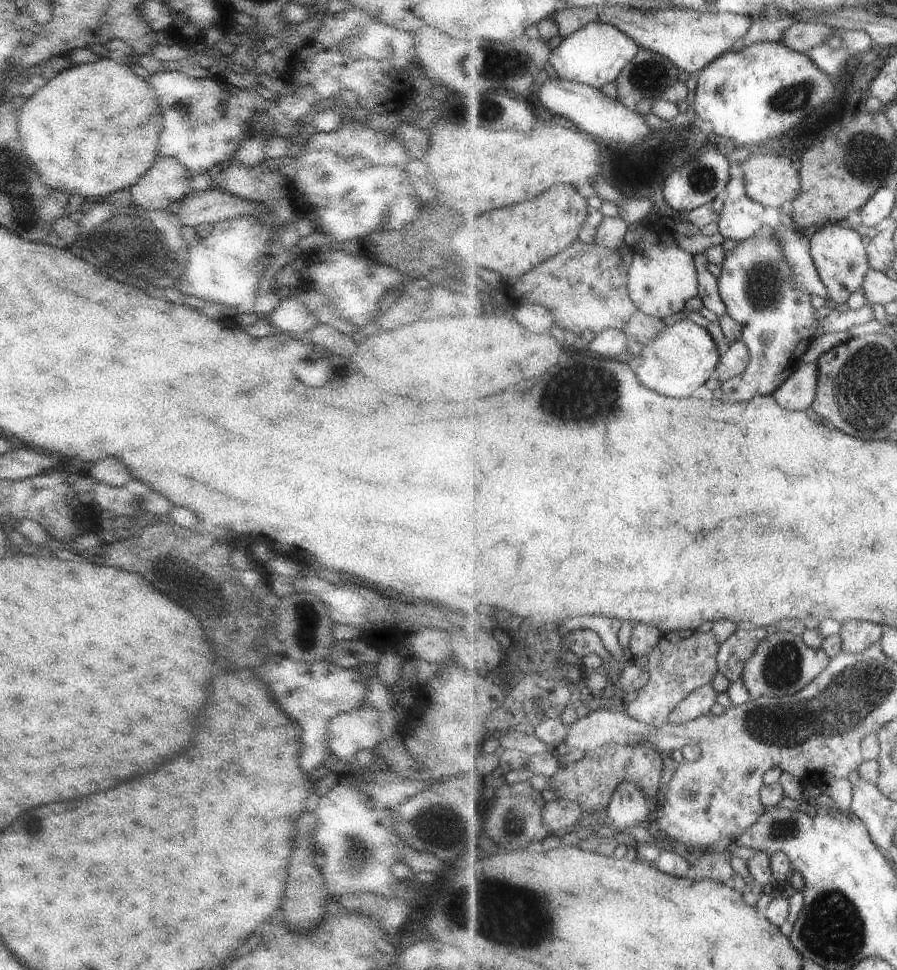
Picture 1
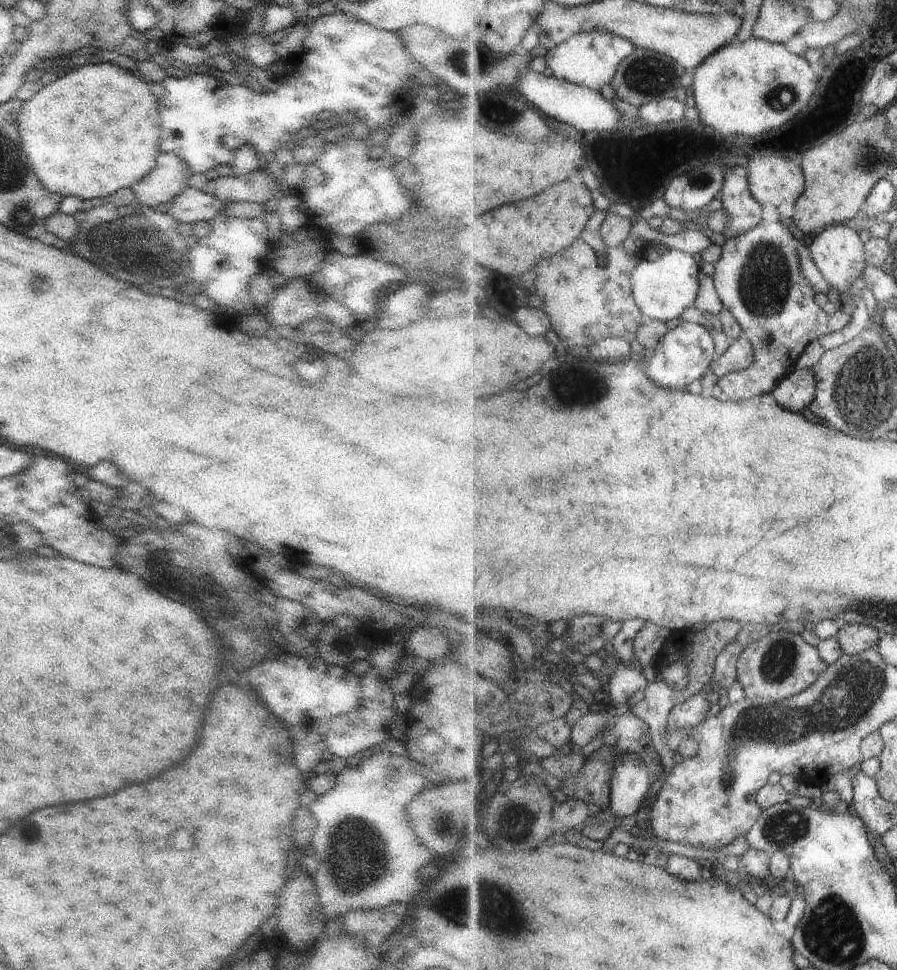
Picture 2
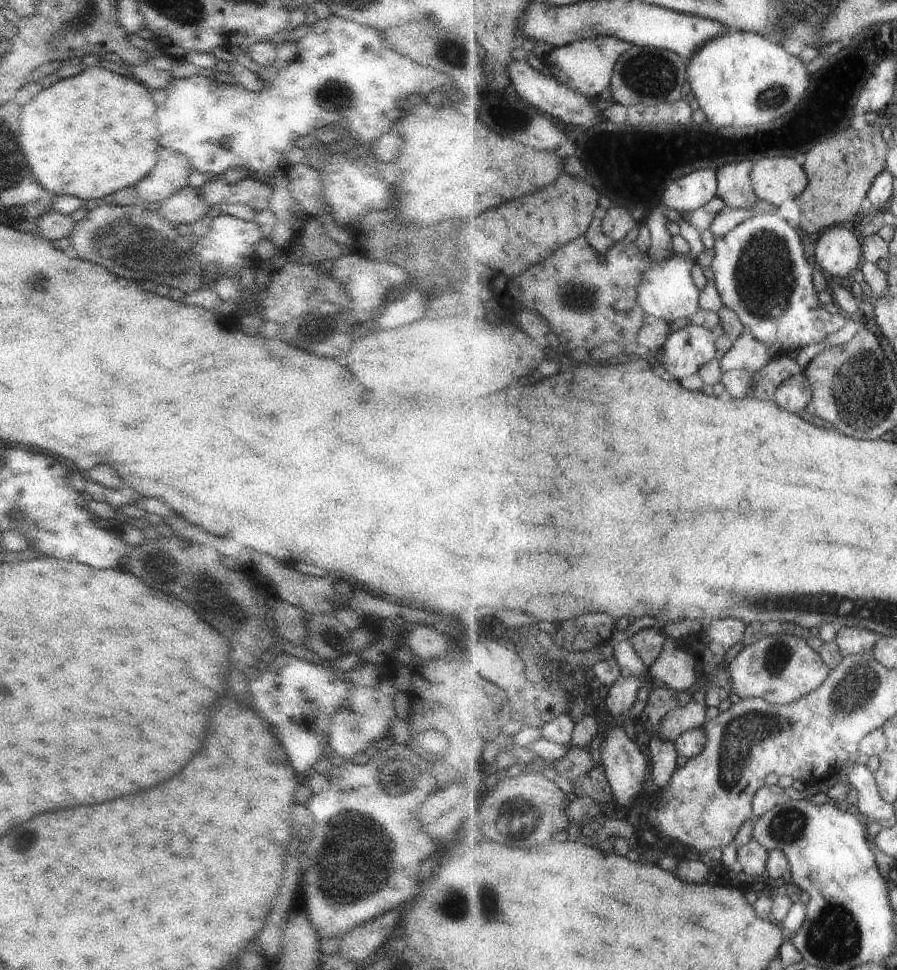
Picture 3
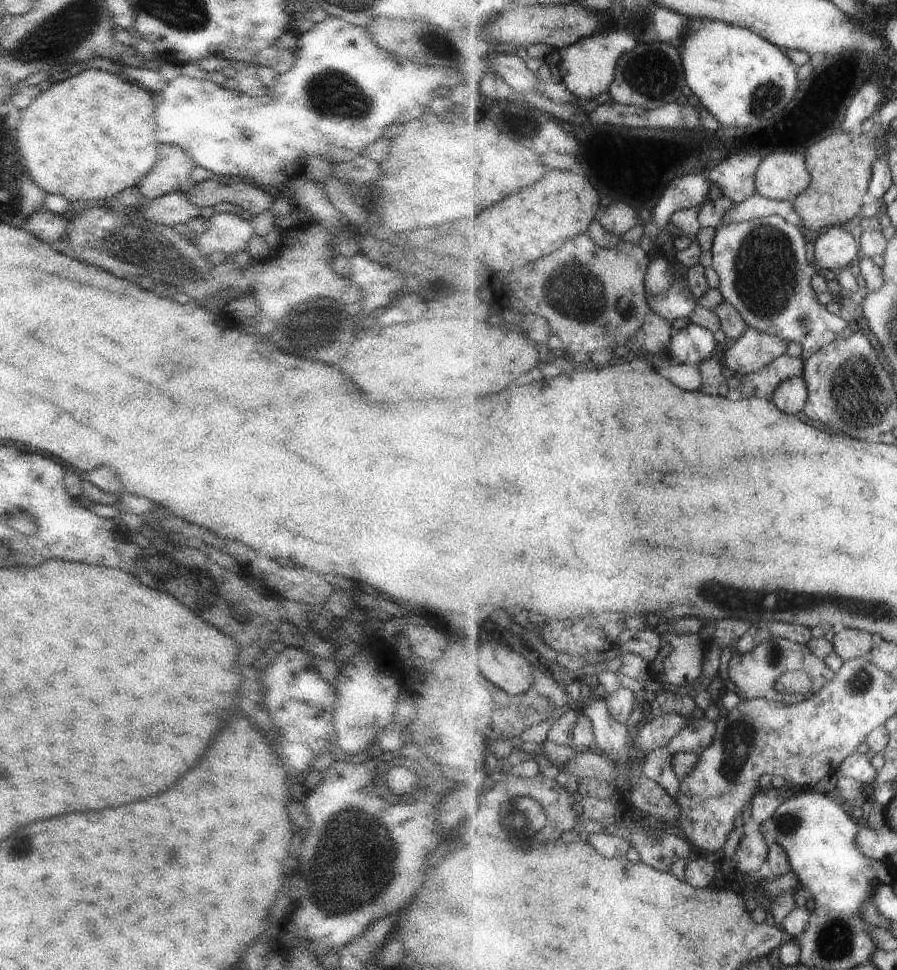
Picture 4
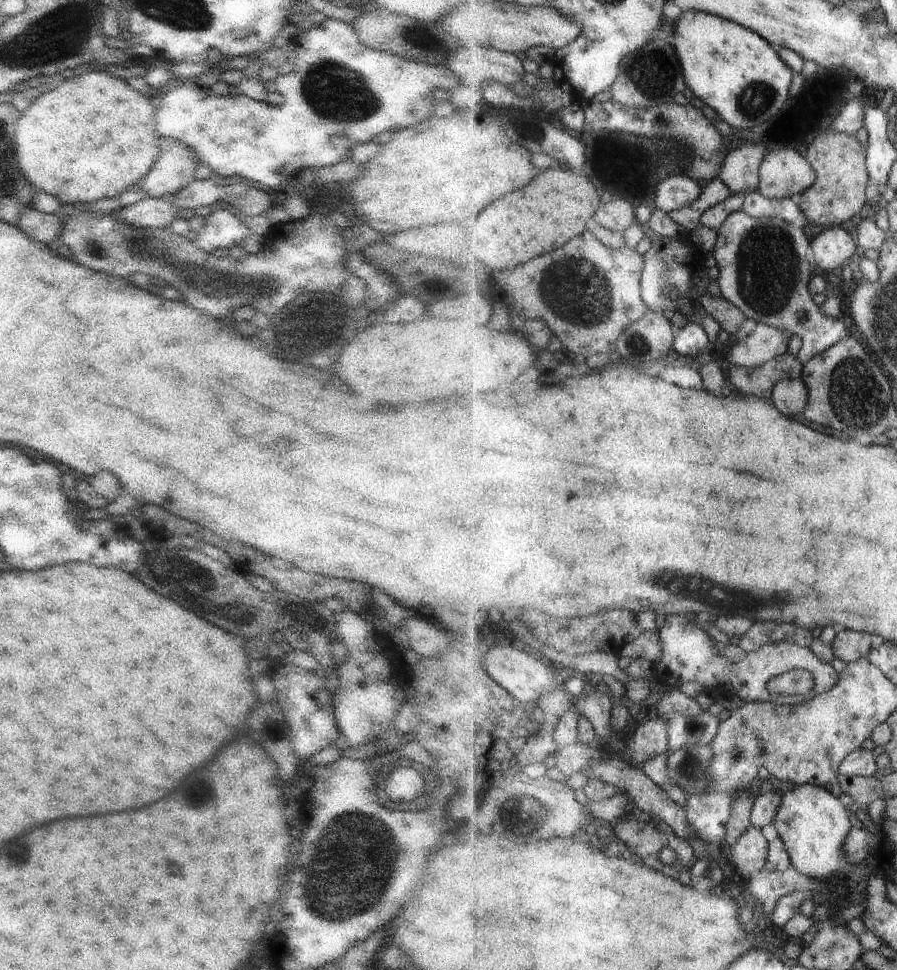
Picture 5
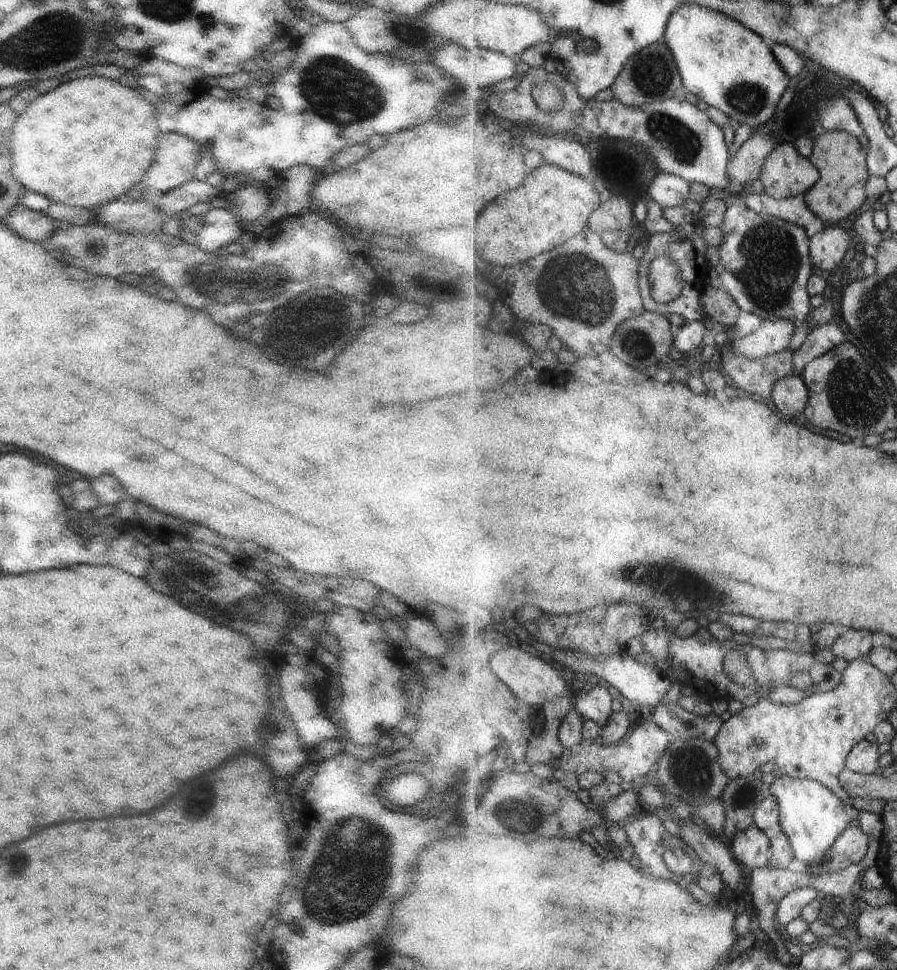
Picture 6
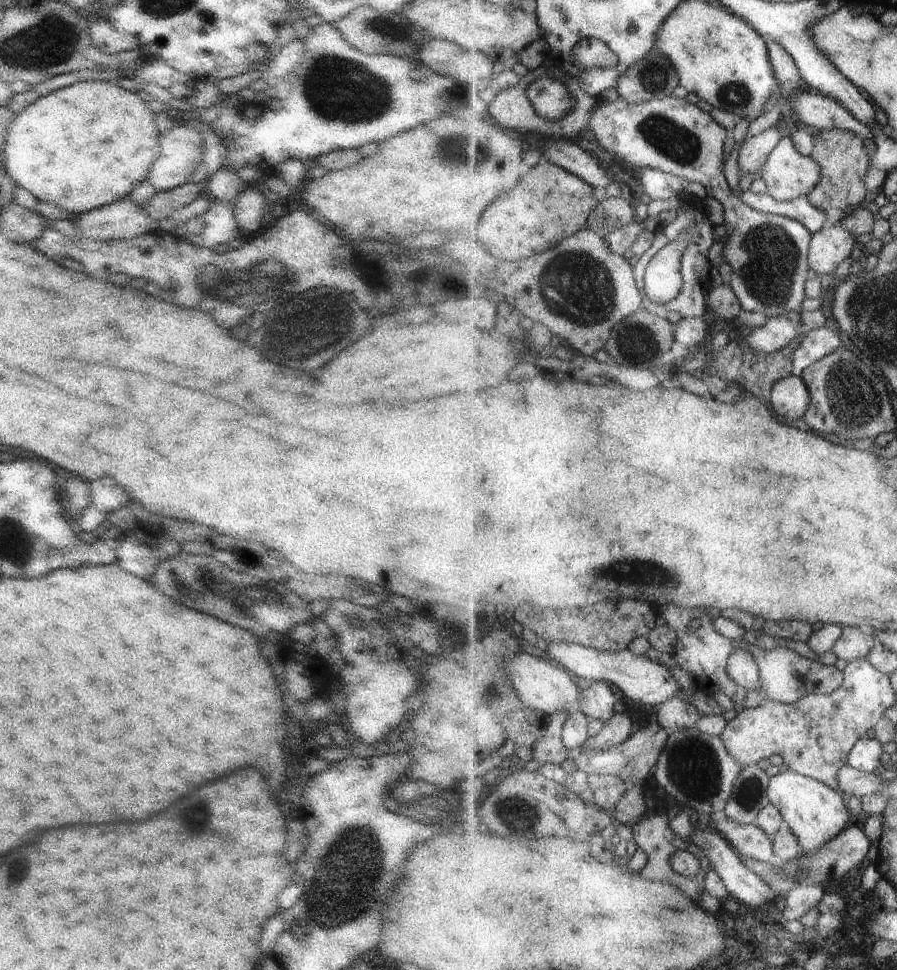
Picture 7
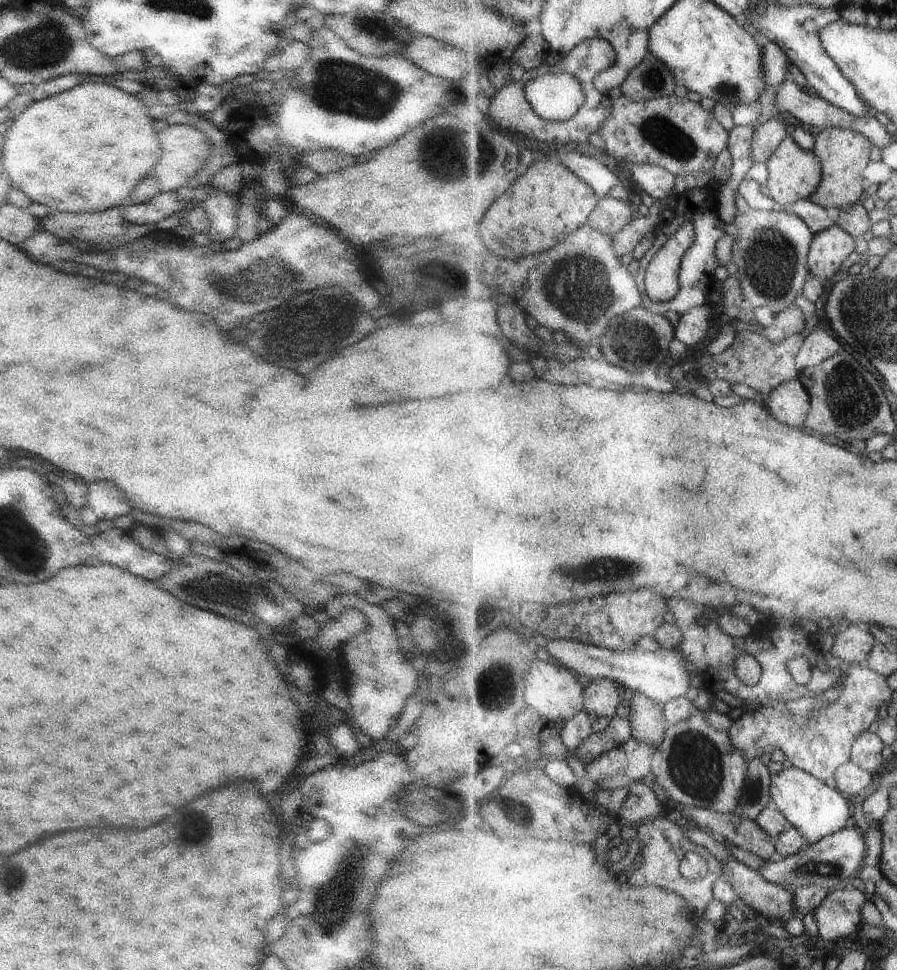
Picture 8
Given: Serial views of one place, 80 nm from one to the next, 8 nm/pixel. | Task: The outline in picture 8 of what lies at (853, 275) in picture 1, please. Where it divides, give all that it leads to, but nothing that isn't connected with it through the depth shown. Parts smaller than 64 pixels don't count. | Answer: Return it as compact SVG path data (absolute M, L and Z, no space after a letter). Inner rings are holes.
M837 224L816 234L809 256L811 276L822 281L833 280L853 252L855 237Z

